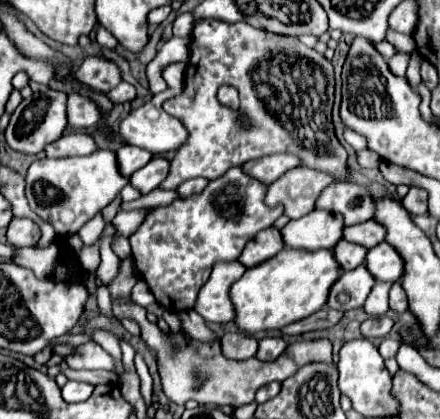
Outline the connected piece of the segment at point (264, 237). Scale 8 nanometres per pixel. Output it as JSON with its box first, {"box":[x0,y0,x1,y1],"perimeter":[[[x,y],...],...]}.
{"box":[239,226,285,268],"perimeter":[[[271,226],[267,230],[259,232],[259,236],[255,236],[255,240],[251,240],[251,244],[247,244],[239,262],[243,262],[247,268],[251,268],[251,266],[257,266],[259,262],[275,256],[283,248],[285,248],[285,242],[283,242],[281,230]]]}

